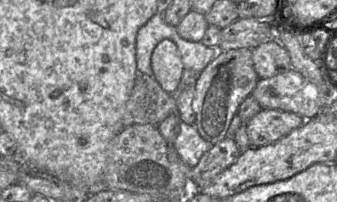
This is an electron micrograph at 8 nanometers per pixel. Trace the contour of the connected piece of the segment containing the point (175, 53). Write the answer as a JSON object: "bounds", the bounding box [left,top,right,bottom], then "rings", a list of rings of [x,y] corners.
{"bounds":[151,40,184,94],"rings":[[[169,40],[160,41],[151,56],[153,77],[162,89],[173,94],[182,78],[184,66],[176,44]]]}

